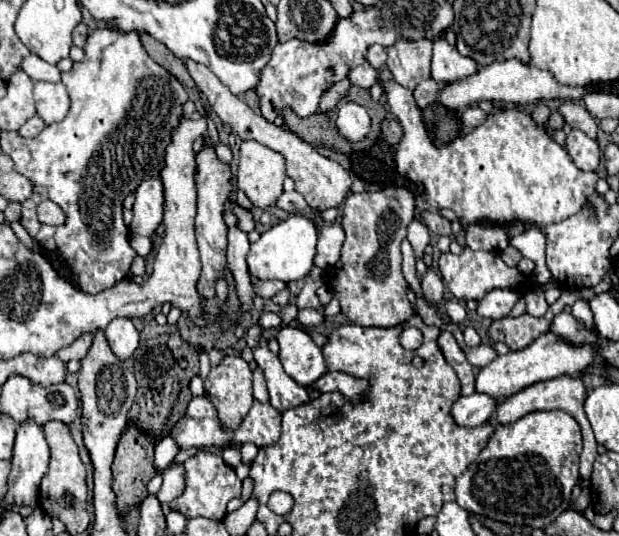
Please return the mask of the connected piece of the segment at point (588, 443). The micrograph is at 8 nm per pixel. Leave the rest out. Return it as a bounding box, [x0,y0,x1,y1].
[497,374,597,480]

